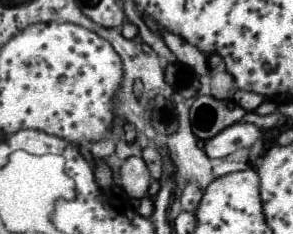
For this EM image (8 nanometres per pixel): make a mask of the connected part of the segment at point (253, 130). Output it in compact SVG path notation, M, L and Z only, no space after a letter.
M235 123L229 129L223 129L217 137L205 143L205 153L211 159L223 159L235 153L241 147L251 147L261 137L261 131L251 123Z

